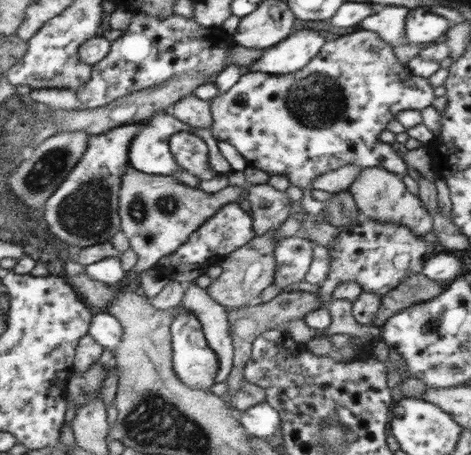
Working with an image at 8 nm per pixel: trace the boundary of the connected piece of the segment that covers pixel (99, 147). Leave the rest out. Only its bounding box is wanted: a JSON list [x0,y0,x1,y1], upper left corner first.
[44,119,149,248]

